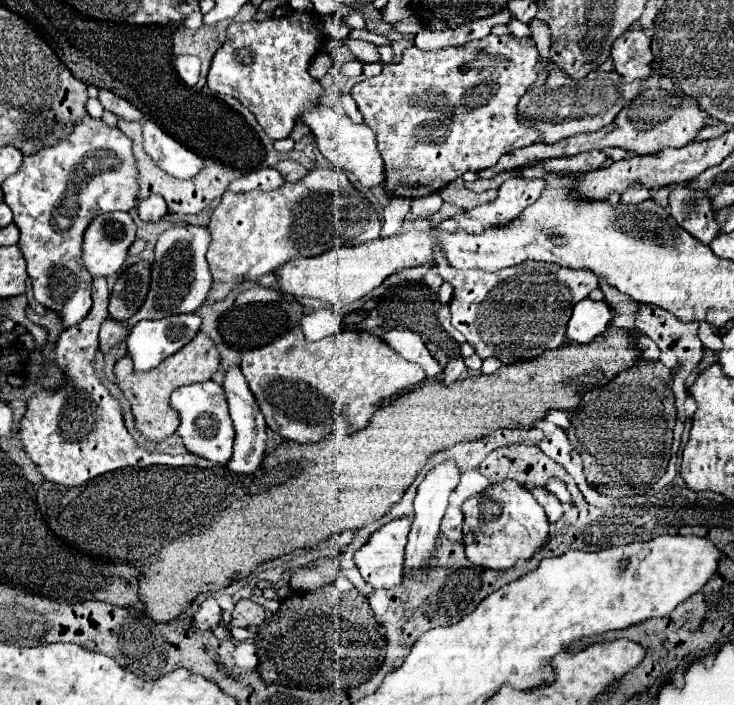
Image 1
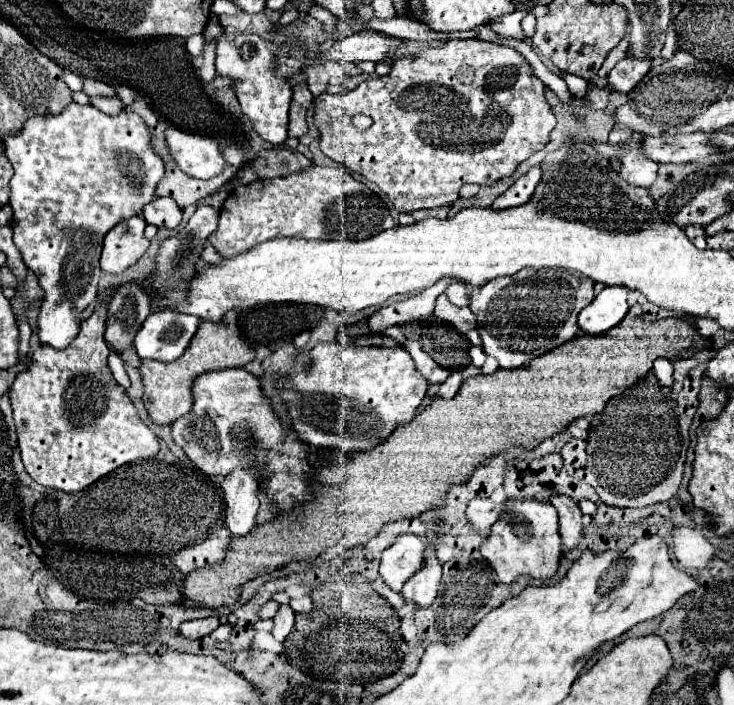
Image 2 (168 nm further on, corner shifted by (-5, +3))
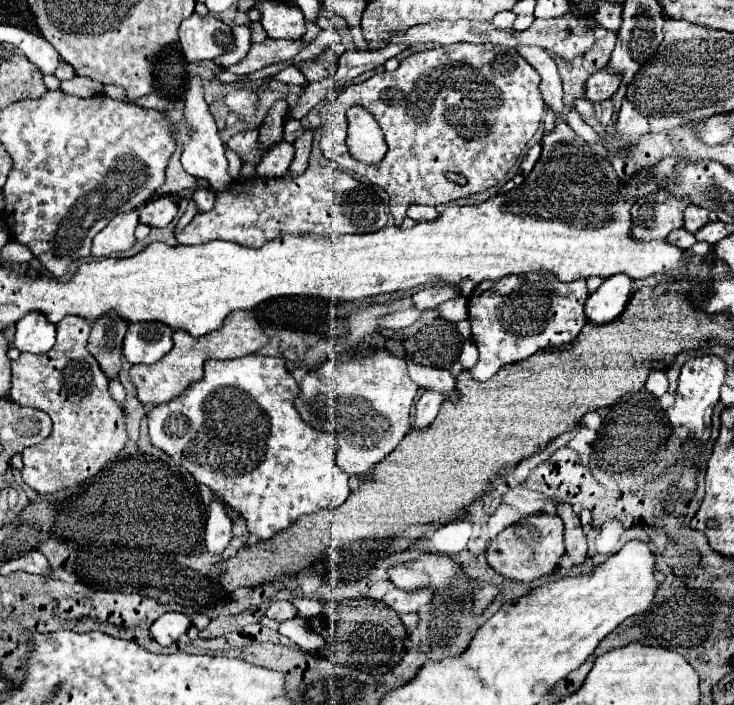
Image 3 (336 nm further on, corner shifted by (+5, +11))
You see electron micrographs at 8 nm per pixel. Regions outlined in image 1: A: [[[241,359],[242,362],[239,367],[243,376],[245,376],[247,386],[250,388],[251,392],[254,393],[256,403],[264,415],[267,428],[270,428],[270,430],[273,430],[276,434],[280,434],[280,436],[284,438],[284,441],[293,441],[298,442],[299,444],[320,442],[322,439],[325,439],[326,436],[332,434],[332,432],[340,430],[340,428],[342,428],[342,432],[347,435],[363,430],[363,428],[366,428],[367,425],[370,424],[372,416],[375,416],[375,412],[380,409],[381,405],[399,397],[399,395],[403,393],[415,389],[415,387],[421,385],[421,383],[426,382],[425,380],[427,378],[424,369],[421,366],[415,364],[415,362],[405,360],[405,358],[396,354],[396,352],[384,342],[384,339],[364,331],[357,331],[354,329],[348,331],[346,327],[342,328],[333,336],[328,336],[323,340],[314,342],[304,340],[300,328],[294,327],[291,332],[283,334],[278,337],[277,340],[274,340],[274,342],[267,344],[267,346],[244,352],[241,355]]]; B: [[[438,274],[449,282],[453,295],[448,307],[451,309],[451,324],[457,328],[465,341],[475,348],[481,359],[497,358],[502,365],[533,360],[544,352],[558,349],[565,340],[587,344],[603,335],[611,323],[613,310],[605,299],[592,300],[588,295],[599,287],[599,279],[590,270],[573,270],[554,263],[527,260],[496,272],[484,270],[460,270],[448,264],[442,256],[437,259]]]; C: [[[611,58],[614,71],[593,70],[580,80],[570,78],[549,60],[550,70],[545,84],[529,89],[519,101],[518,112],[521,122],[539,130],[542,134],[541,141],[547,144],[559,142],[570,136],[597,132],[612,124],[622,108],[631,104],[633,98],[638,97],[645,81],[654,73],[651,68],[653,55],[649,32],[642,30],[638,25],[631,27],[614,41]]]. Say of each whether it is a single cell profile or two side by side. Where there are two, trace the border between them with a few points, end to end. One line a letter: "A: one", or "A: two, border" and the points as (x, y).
A: one
B: two, border (587, 297), (581, 299), (573, 307), (566, 323), (564, 335), (566, 339)
C: two, border (614, 70), (621, 78), (628, 82), (636, 79), (644, 81)

